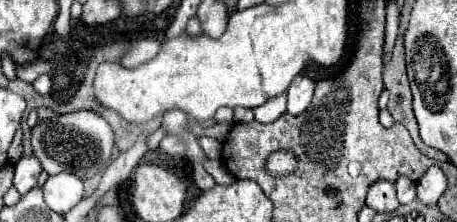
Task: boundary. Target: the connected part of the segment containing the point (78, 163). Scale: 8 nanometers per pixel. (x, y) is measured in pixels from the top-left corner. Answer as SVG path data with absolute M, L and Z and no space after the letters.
M79 110L73 114L61 114L51 120L37 122L37 126L31 128L31 146L33 154L39 158L47 174L71 172L79 178L89 178L101 174L109 166L115 144L111 126L99 114Z

